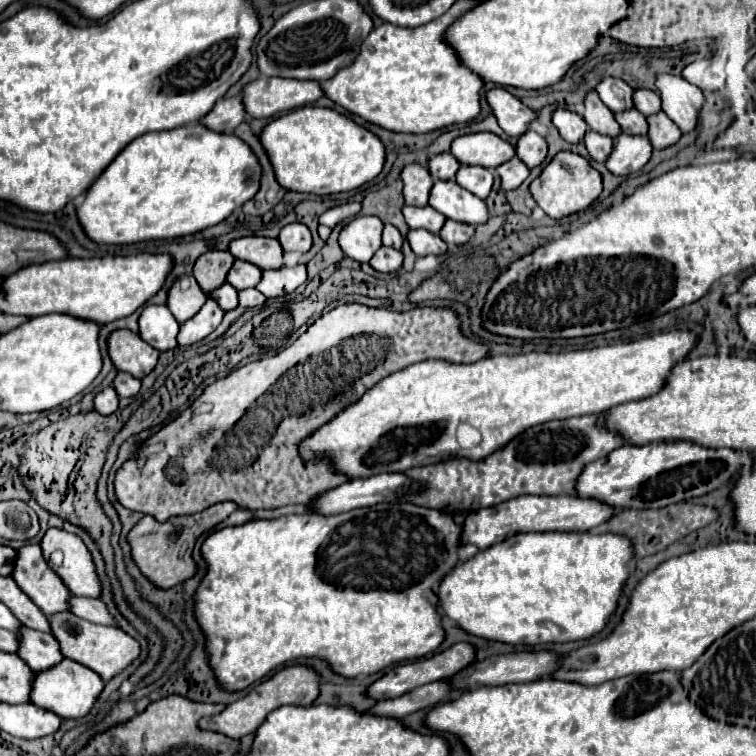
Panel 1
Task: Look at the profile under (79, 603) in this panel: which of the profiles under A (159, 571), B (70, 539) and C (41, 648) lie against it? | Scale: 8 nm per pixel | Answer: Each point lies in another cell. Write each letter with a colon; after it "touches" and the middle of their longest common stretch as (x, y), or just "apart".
A: apart
B: touches (84, 596)
C: apart

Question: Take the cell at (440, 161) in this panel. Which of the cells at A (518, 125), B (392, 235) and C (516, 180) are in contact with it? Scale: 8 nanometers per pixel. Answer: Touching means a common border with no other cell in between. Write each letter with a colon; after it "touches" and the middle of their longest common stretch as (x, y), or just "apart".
A: apart
B: apart
C: apart

